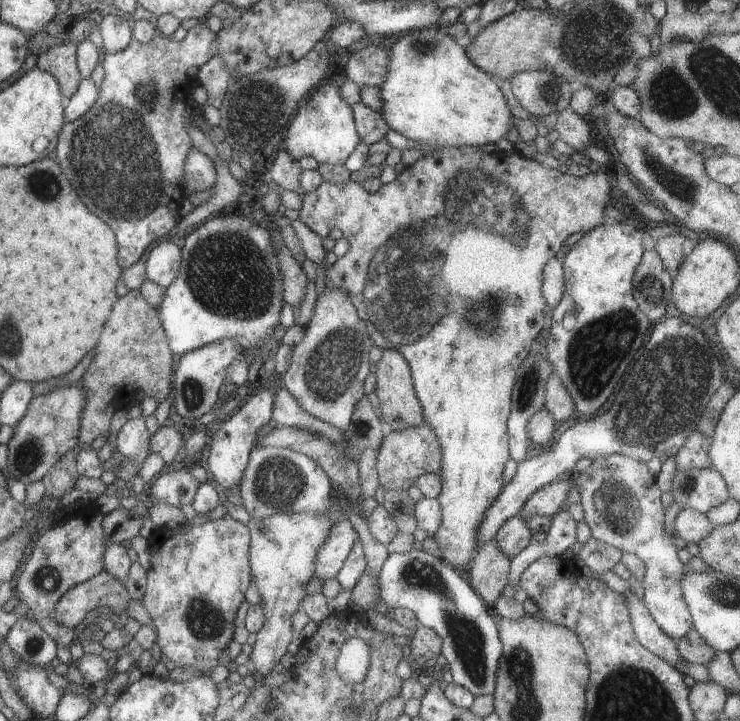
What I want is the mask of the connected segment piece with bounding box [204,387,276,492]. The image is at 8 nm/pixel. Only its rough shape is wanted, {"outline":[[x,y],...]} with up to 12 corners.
{"outline":[[274,387],[250,396],[204,451],[220,491],[240,485]]}

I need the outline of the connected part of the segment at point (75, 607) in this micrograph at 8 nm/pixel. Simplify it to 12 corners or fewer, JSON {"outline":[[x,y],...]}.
{"outline":[[102,569],[56,604],[56,622],[75,628],[108,607],[124,620],[130,595]]}

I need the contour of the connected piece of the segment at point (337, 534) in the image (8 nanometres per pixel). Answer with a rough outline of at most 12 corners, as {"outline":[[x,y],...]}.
{"outline":[[348,518],[318,548],[314,575],[336,578],[359,536]]}

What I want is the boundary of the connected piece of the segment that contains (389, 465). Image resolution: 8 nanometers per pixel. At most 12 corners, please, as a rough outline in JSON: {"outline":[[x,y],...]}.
{"outline":[[428,422],[392,431],[377,458],[379,484],[408,491],[442,472],[442,446]]}

